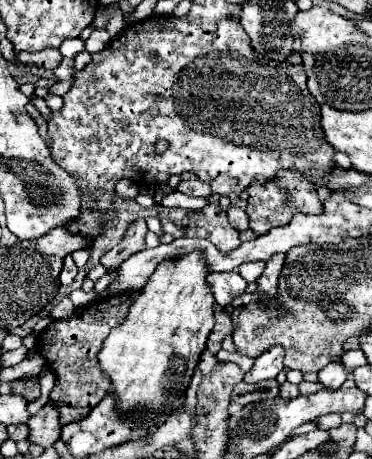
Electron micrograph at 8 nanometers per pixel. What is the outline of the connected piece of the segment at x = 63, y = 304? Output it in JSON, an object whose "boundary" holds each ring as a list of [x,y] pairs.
{"boundary":[[[66,296],[66,298],[62,298],[62,300],[60,300],[52,310],[50,310],[50,318],[52,318],[52,320],[64,320],[64,318],[72,316],[74,310],[76,310],[74,304],[72,304],[70,298]]]}

